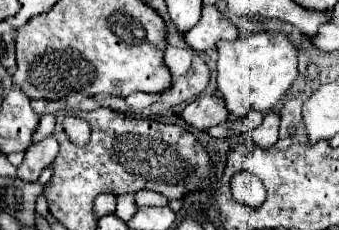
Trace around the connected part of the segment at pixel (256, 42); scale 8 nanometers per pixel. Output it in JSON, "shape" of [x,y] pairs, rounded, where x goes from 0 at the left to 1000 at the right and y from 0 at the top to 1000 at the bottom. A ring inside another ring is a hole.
{"shape":[[[743,143],[726,170],[649,178],[643,196],[643,335],[637,370],[667,439],[667,474],[684,509],[720,517],[743,474],[796,483],[861,352],[879,335],[873,213],[844,152],[820,143]]]}

